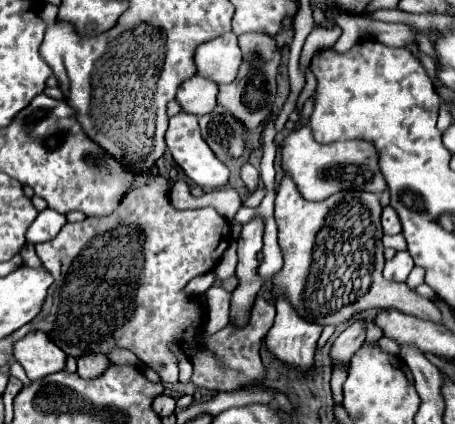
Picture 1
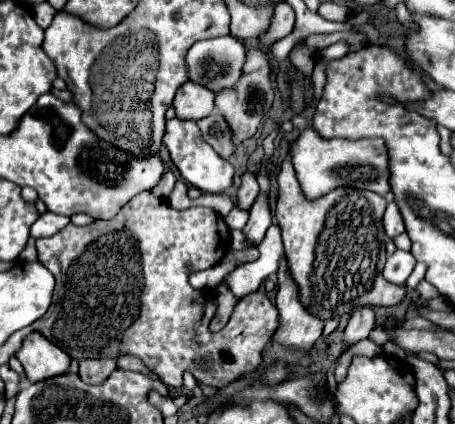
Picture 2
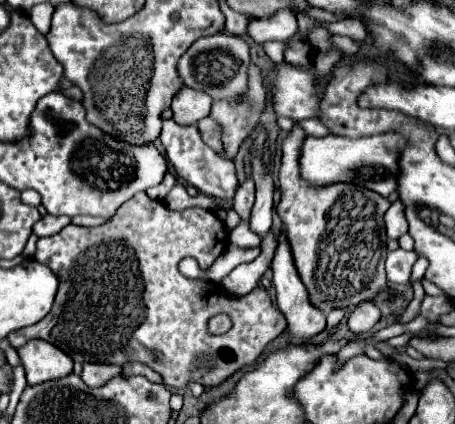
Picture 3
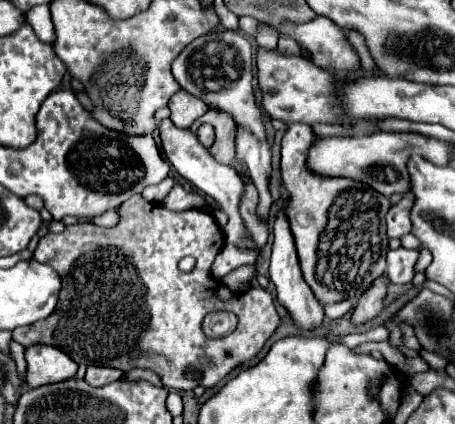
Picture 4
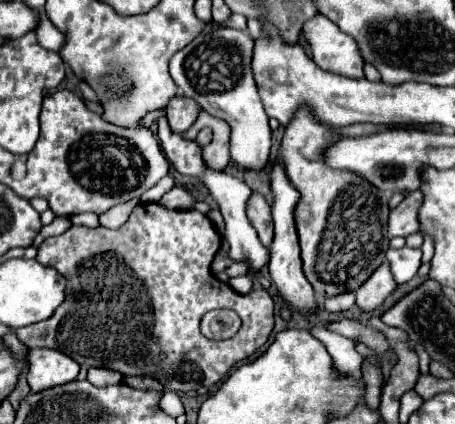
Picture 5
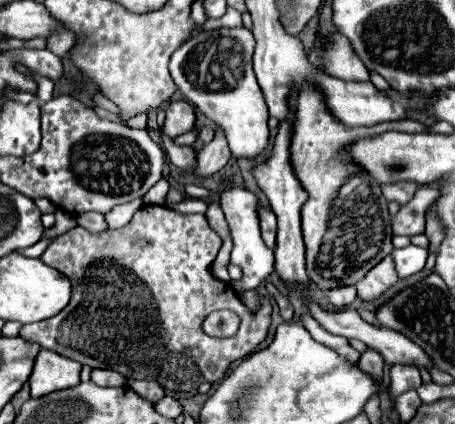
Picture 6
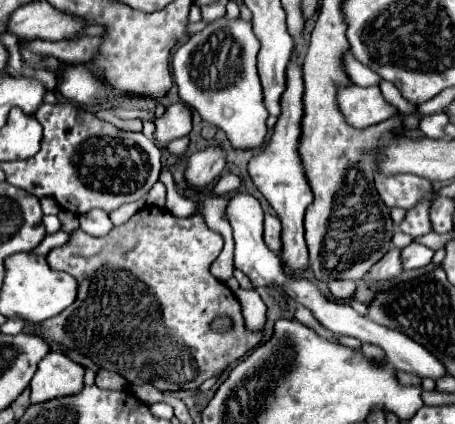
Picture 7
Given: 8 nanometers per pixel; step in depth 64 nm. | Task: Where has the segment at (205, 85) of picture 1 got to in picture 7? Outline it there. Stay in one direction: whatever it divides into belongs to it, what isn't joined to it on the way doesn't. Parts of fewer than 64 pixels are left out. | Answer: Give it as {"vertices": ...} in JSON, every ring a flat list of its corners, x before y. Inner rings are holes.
{"vertices":[[184,102,168,106,164,116,156,120,156,138,162,144,182,138,190,134,190,130,192,130,192,112]]}

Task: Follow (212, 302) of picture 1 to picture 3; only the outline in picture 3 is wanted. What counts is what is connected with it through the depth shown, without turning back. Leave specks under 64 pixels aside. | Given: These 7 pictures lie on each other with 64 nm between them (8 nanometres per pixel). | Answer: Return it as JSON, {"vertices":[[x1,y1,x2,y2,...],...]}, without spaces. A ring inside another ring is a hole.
{"vertices":[[218,314,208,322,208,328,210,328,212,334,222,334,230,328,230,318,226,314]]}

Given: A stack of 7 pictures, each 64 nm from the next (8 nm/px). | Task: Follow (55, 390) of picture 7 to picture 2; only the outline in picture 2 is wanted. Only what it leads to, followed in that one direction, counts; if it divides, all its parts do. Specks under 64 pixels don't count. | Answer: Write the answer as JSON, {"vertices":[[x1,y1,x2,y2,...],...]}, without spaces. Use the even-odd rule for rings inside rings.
{"vertices":[[32,332,24,338,20,350,16,352,16,358,24,366,26,378,30,382,64,374,70,366,70,358,52,342,44,340,40,332]]}

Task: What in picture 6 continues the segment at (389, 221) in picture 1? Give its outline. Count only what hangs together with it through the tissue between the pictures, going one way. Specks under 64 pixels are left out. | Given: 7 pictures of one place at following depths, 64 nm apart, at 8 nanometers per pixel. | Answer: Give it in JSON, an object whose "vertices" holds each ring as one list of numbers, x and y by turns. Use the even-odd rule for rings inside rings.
{"vertices":[[420,186,416,190,416,196,408,204,404,204,396,216,392,216,392,232,404,236,422,234,426,222,426,210,438,198,436,194,438,194,436,187]]}

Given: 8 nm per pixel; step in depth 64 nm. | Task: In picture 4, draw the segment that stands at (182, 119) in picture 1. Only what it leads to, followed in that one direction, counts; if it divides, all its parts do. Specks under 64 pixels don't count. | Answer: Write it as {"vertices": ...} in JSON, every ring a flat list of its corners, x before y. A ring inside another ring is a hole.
{"vertices":[[170,118,160,122,160,140,162,140,162,150,164,150,166,158,170,160,170,164,176,168,176,172,180,176,184,176,188,182,192,182,196,188,200,188,206,196,214,198,218,202,218,206,228,214,228,224,224,226,226,240,236,246,242,246,242,248,256,248,256,244,250,242,250,238,244,230,242,218,238,214,238,202,240,202,240,194,244,190,244,182,236,174,236,170,232,166,216,162,216,158,208,152,208,148,204,148,200,144,200,140,196,140,196,132,192,132,190,128,176,128]]}

